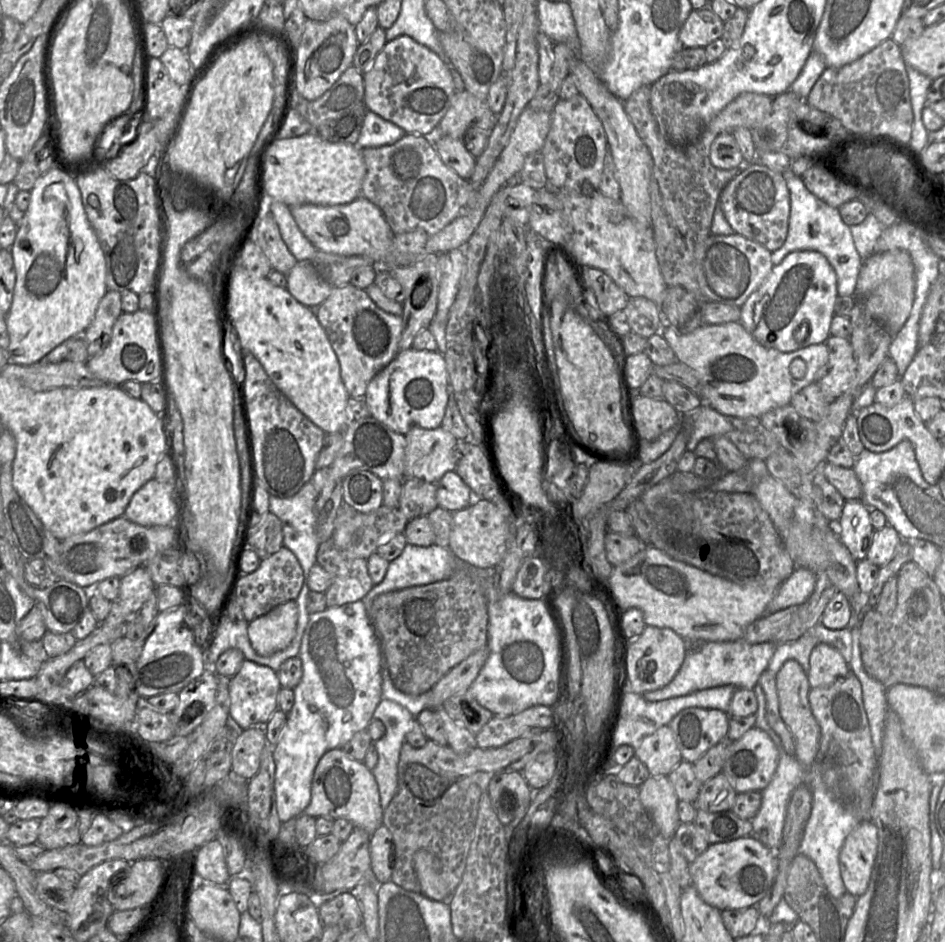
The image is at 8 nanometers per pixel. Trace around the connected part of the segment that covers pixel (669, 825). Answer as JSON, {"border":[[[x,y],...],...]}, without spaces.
{"border":[[[666,775],[650,776],[639,787],[642,805],[662,834],[671,839],[681,823],[678,814],[679,799]]]}

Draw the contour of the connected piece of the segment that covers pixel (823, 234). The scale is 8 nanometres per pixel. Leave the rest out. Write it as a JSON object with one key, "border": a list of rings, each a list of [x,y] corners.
{"border":[[[756,150],[755,163],[782,173],[790,194],[787,237],[781,248],[771,252],[771,261],[776,266],[791,252],[799,250],[817,251],[826,257],[835,270],[838,295],[854,296],[858,275],[864,259],[856,250],[850,227],[842,220],[838,208],[829,206],[805,187],[802,178],[796,176],[790,169],[791,162],[791,158],[783,150],[770,152]]]}

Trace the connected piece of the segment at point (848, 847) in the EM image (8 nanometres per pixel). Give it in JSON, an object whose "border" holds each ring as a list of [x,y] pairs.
{"border":[[[862,820],[857,827],[846,837],[839,855],[840,871],[847,891],[859,897],[865,893],[878,849],[878,830],[870,820]]]}

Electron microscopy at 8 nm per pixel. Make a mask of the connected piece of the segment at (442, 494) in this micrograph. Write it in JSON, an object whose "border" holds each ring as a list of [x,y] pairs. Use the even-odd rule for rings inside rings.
{"border":[[[456,471],[446,472],[437,482],[438,507],[452,513],[460,511],[470,505],[471,492]]]}

